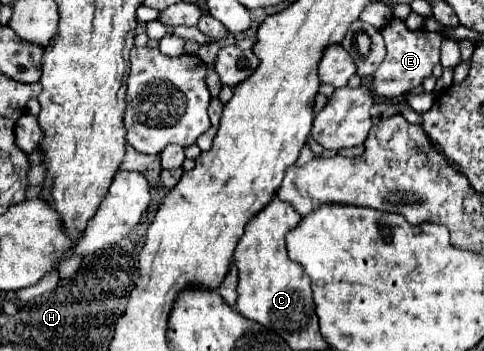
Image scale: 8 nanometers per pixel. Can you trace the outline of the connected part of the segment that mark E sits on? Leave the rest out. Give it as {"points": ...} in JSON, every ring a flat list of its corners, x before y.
{"points":[[392,19,382,27,382,37,386,43,386,59,374,73,372,91,378,97,400,97,406,91,422,85,426,77,432,75,432,67,440,61,440,41,442,37,438,33,416,29,410,31,402,19]]}

